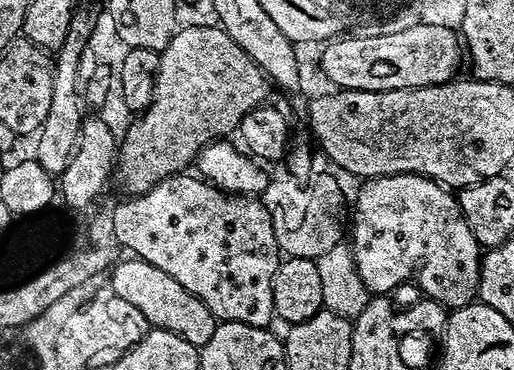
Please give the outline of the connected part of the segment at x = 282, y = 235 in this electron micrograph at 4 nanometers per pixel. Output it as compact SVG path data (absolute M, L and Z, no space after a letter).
M332 177L328 185L312 179L307 184L295 179L269 180L266 204L272 214L274 239L278 239L281 254L287 257L301 257L315 261L326 255L346 237L346 213L344 217L344 189L340 181Z

